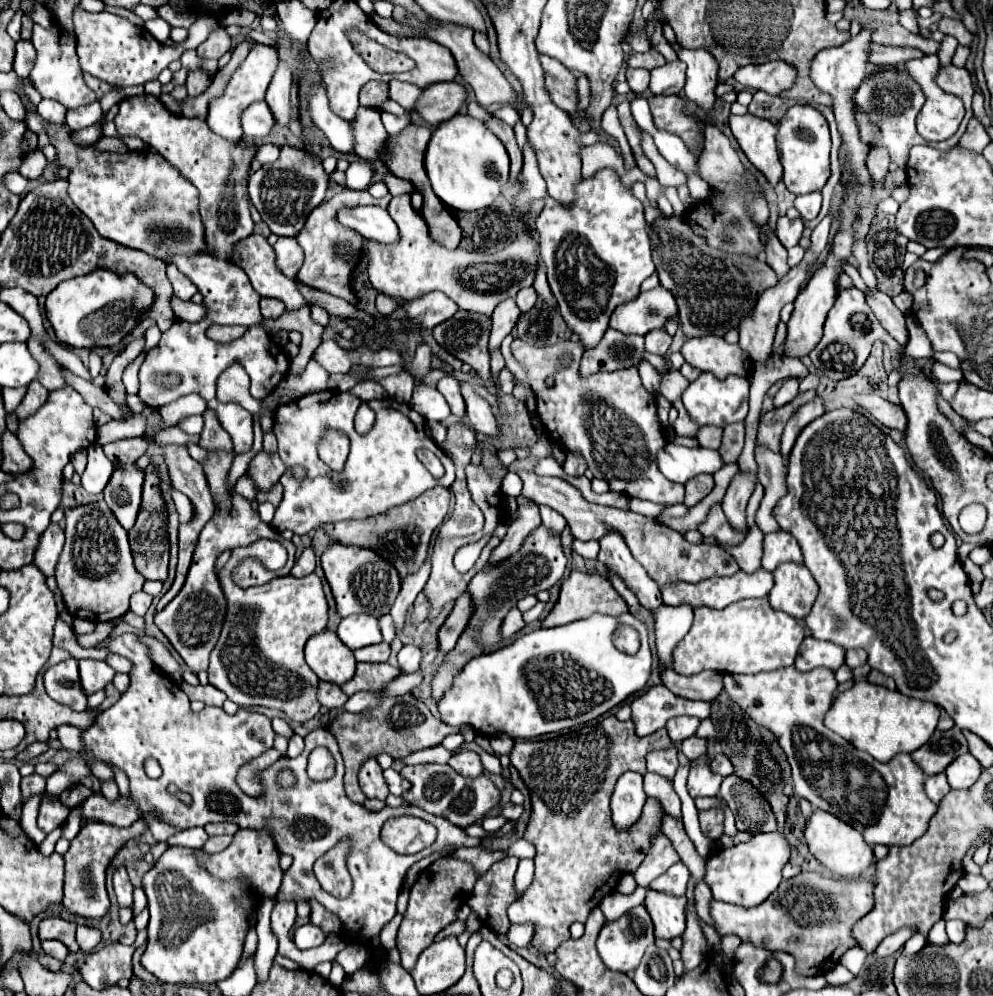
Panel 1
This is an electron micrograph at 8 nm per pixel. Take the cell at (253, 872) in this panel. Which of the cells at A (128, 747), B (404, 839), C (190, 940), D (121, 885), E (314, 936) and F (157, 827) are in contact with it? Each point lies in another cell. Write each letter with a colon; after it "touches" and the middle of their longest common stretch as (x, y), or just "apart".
A: touches (269, 834)
B: apart
C: touches (219, 879)
D: apart
E: apart
F: apart

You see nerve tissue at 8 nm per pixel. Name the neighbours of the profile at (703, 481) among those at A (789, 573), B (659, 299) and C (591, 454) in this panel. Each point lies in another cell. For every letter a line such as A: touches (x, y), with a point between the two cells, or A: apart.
A: apart
B: apart
C: touches (685, 493)

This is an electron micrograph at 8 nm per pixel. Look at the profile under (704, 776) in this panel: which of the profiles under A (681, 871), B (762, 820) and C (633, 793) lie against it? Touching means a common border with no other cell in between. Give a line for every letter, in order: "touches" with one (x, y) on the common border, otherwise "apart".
A: apart
B: touches (719, 787)
C: apart

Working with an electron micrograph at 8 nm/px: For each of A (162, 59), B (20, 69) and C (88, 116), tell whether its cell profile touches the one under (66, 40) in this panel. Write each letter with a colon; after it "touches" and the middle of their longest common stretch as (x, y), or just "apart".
A: touches (77, 55)
B: touches (34, 58)
C: touches (82, 106)

